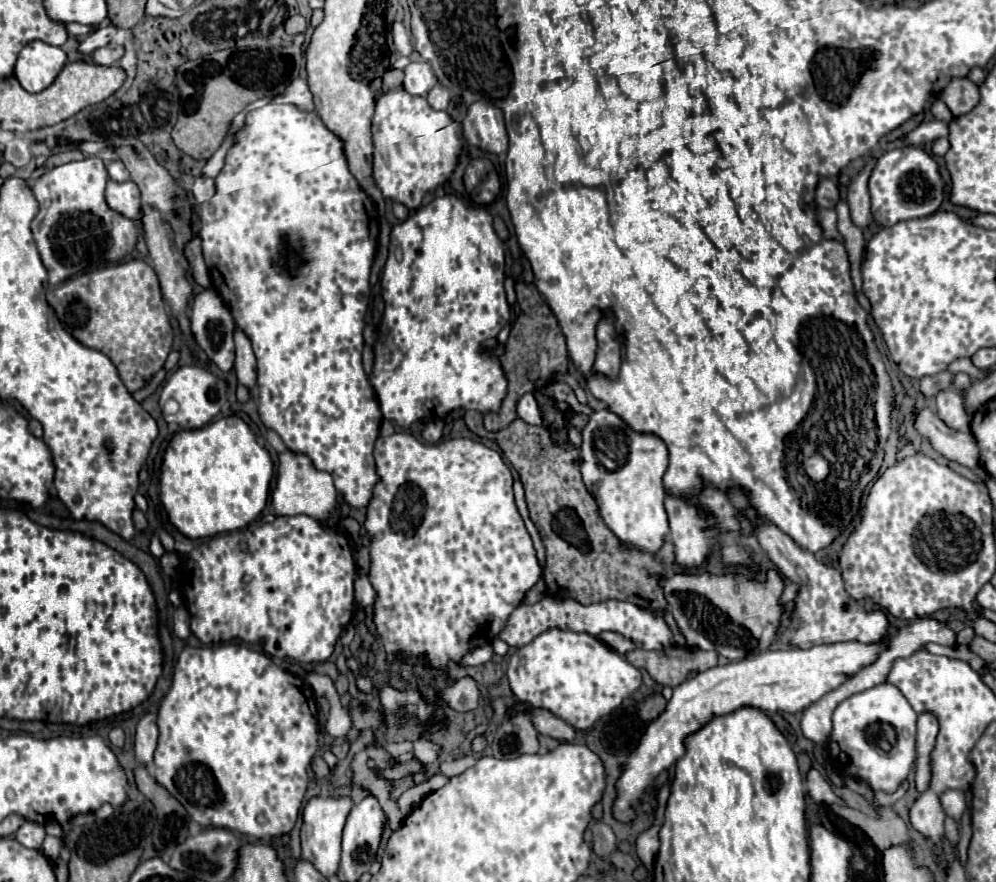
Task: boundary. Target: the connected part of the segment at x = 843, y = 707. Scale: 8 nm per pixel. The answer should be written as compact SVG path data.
M881 683L841 701L833 711L833 733L829 737L829 753L839 767L871 785L893 793L903 779L907 779L917 753L915 753L915 725L917 713L905 701L903 693L891 685Z

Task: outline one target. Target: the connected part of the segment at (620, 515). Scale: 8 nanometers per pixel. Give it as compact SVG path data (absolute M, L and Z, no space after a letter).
M609 409L595 411L581 433L581 475L587 491L601 509L601 517L625 545L647 553L659 551L663 537L669 533L663 507L663 475L669 461L665 443L653 433L633 431Z

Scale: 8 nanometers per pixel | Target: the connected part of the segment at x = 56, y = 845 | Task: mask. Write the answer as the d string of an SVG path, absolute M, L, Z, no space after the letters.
M46 835L41 851L50 861L55 861L59 857L61 849L60 841L56 837Z

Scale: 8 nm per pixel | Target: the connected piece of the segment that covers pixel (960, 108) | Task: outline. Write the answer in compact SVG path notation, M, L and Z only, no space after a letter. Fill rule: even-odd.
M955 77L943 89L941 101L949 107L949 111L953 111L955 117L959 117L959 115L969 113L977 105L977 101L979 101L979 89L967 77L963 77L963 79Z

